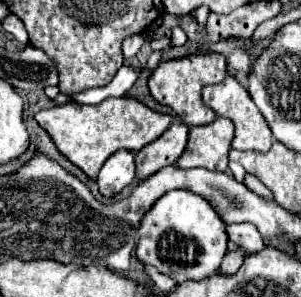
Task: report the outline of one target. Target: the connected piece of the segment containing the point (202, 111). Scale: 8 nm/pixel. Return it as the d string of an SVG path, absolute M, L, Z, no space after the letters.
M196 52L196 54L184 56L184 58L160 62L160 66L148 78L148 88L150 88L150 94L158 102L168 104L174 110L174 114L180 116L180 120L184 124L196 126L196 124L210 124L216 118L216 112L210 110L208 106L204 106L200 90L208 84L218 84L224 78L226 78L226 56L216 54L216 52L210 52L210 54Z

